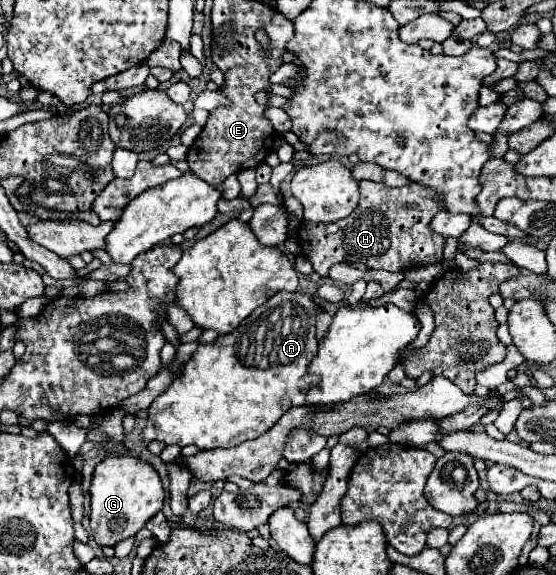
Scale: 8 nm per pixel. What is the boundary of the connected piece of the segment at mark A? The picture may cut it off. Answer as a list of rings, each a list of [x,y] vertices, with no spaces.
[[[281,291],[245,319],[247,327],[243,323],[233,333],[219,335],[213,343],[199,345],[199,349],[183,367],[181,375],[169,385],[165,393],[161,393],[151,403],[147,427],[143,429],[143,439],[147,443],[155,439],[167,445],[177,443],[179,447],[197,445],[201,451],[215,447],[235,447],[243,441],[261,437],[289,409],[307,405],[305,401],[307,391],[319,385],[319,377],[309,373],[309,363],[317,355],[317,341],[315,341],[317,313],[319,305],[313,301],[309,293]]]

